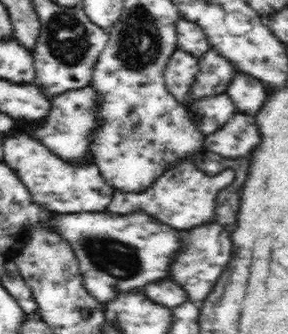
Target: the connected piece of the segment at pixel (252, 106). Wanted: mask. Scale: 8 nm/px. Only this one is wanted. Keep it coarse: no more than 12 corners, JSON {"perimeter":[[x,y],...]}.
{"perimeter":[[240,71],[226,93],[241,110],[261,110],[267,90]]}

